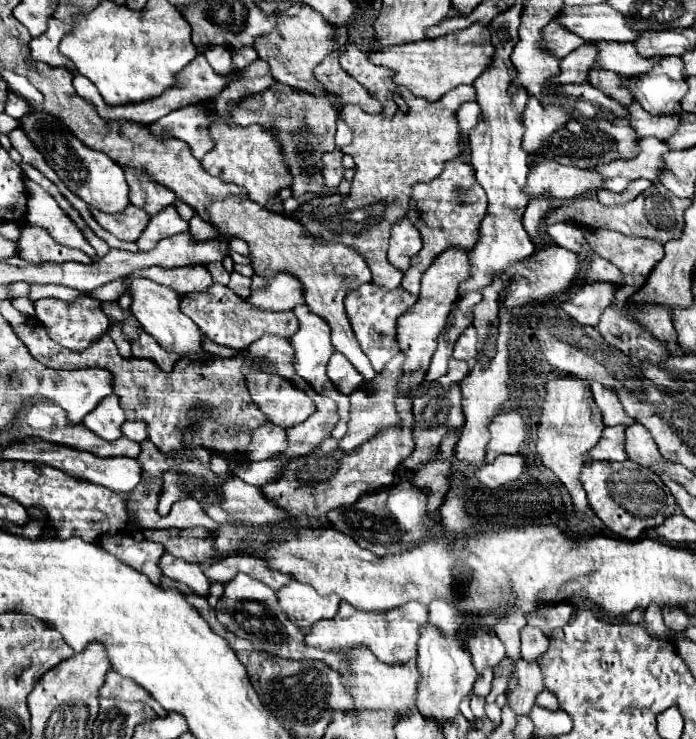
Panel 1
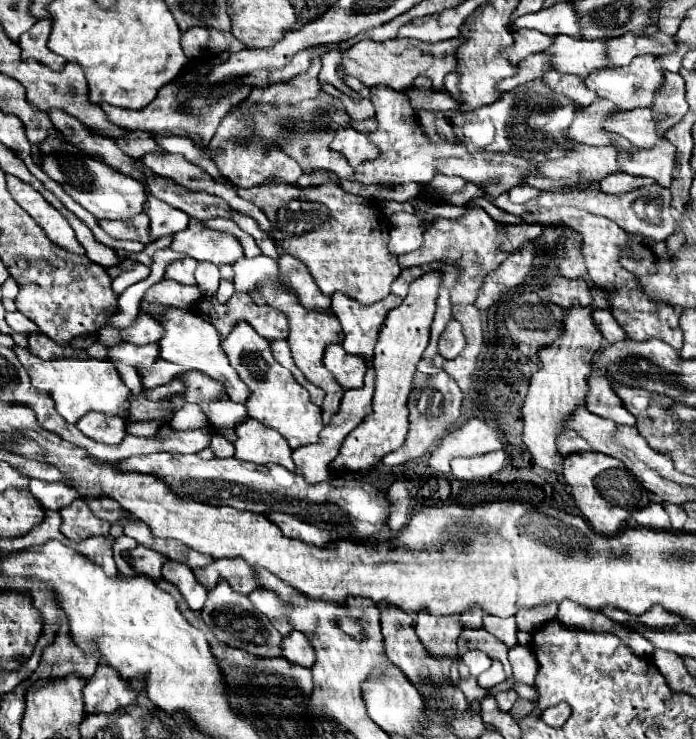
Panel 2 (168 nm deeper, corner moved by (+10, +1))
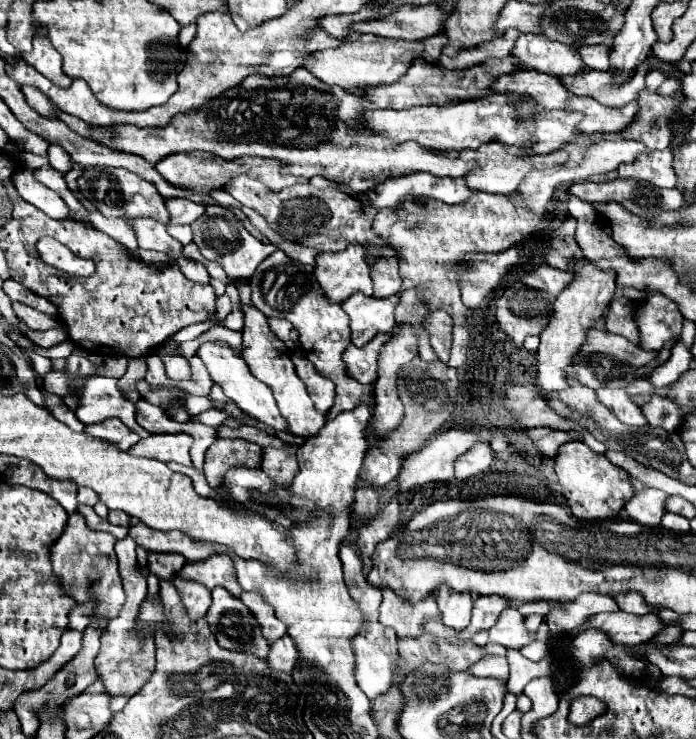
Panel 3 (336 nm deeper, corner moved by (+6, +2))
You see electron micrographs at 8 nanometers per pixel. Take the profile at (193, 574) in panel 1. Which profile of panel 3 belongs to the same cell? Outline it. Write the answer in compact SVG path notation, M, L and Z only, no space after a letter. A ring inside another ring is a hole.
M173 576L173 584L181 594L181 600L191 616L191 620L199 620L207 614L211 606L211 592L193 580L185 580L181 576Z

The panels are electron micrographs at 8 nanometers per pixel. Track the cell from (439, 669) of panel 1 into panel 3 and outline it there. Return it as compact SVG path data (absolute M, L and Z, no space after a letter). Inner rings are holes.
M441 586L435 594L437 606L441 610L441 622L455 630L465 630L471 620L471 598L469 592L455 592Z

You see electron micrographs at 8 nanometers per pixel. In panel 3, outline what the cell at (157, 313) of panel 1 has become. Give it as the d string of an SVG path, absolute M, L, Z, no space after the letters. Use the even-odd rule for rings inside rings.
M205 342L205 344L199 346L199 350L195 354L205 362L205 366L207 366L213 382L217 382L223 388L225 396L229 400L233 400L245 414L249 414L249 416L265 422L267 426L271 426L275 430L285 430L285 420L279 414L279 408L275 404L275 398L273 398L271 390L263 382L259 382L257 378L251 376L249 368L245 366L245 360L241 356L237 356L231 348L221 346L219 342Z

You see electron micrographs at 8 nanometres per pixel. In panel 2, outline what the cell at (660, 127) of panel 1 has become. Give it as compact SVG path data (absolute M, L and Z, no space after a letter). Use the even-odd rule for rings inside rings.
M597 99L593 105L585 109L577 109L577 117L569 129L565 129L565 137L575 143L585 143L585 145L609 145L611 143L611 133L603 131L601 123L617 111L611 101Z

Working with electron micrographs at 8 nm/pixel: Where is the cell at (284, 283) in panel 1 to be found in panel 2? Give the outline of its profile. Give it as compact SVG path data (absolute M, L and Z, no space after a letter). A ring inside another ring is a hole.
M281 253L279 257L279 273L281 281L299 297L305 309L329 309L331 297L323 295L317 283L313 281L313 275L297 257L289 253Z

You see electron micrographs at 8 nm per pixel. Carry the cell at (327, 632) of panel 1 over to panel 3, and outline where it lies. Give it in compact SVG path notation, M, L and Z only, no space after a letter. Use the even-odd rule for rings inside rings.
M283 636L281 640L273 642L271 652L267 656L269 666L277 672L293 672L297 660L299 660L299 650L291 636Z

